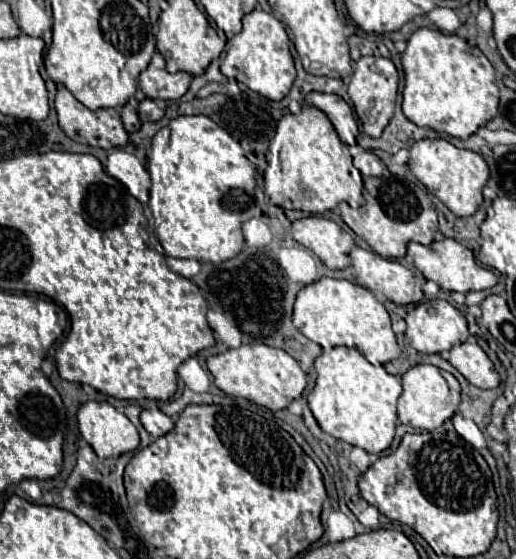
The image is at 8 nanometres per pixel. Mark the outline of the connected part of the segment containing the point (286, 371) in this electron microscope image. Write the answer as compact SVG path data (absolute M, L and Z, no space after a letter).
M241 334L241 346L229 348L227 352L215 354L207 358L207 368L215 378L215 386L229 396L239 396L269 410L283 410L289 406L291 400L299 398L305 390L307 378L301 370L299 362L291 358L285 350L267 346L267 344L245 344Z

